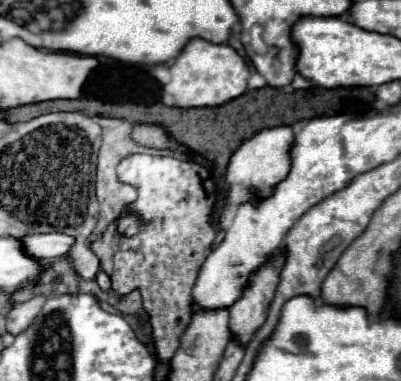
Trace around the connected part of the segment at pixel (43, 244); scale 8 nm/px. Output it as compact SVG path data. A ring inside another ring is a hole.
M35 234L35 236L23 236L21 238L25 244L25 250L39 260L53 260L53 258L61 258L67 256L67 252L73 248L75 238L67 236L67 234Z

